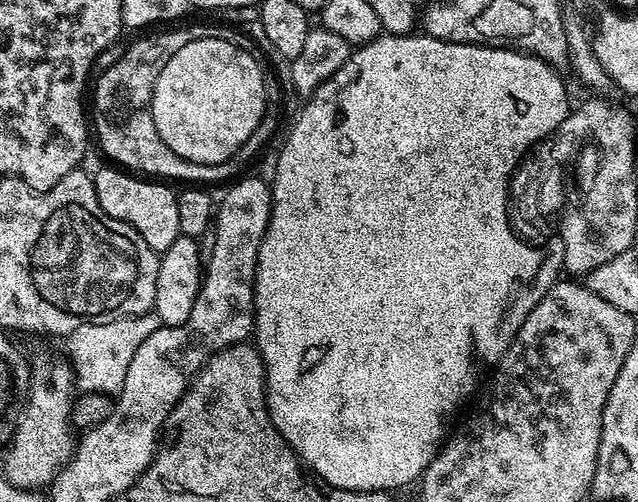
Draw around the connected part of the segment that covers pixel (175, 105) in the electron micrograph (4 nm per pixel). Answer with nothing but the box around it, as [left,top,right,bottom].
[150,39,267,165]

